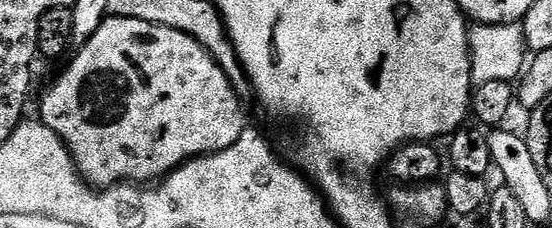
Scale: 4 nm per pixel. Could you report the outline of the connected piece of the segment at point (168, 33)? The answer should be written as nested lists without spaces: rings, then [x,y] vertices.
[[[104,18],[101,28],[93,32],[91,39],[78,47],[75,59],[63,70],[63,75],[48,88],[39,102],[38,117],[67,145],[67,151],[71,153],[71,159],[75,162],[75,168],[82,176],[83,181],[92,188],[106,188],[120,185],[124,180],[131,184],[151,184],[162,179],[185,162],[193,158],[201,158],[204,154],[216,154],[225,148],[229,148],[243,131],[248,129],[249,122],[243,115],[244,103],[241,101],[235,89],[232,88],[230,80],[221,72],[219,64],[185,32],[177,32],[173,28],[165,28],[157,24],[149,24],[145,20],[129,20],[128,18]]]

